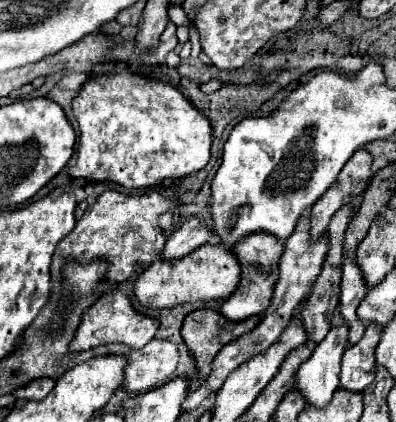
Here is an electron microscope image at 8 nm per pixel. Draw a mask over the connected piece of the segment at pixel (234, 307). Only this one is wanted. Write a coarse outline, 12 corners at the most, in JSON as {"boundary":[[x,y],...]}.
{"boundary":[[246,236],[232,250],[242,280],[220,306],[228,320],[260,316],[272,298],[284,244]]}

